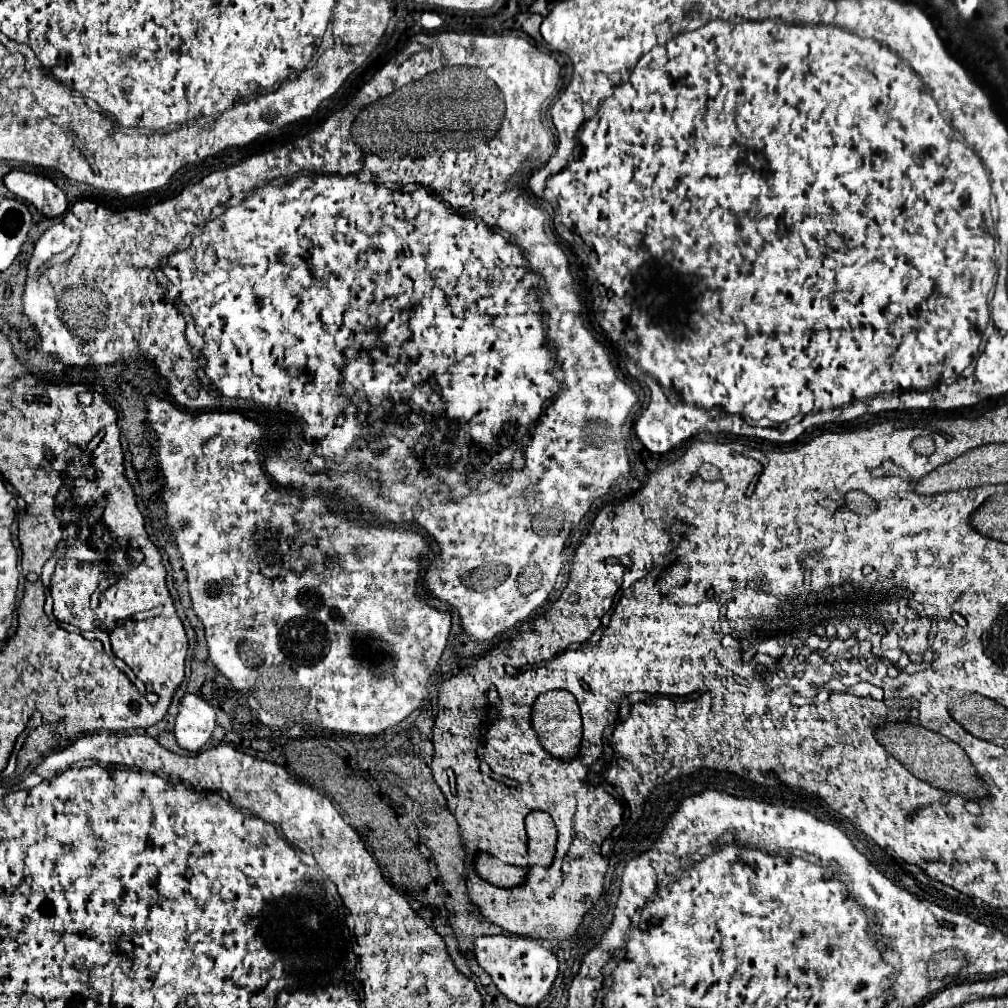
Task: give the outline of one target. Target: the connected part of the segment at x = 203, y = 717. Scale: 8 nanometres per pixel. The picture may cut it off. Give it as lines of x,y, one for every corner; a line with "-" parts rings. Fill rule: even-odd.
186,694
174,724
178,744
190,752
198,752
210,740
214,726
216,726
214,706
196,694

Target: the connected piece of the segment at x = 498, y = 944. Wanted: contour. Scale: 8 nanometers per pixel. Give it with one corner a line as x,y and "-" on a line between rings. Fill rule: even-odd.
482,936
476,938
476,960
492,976
496,988
518,1006
538,1006
548,998
558,976
556,956
532,938
524,936

